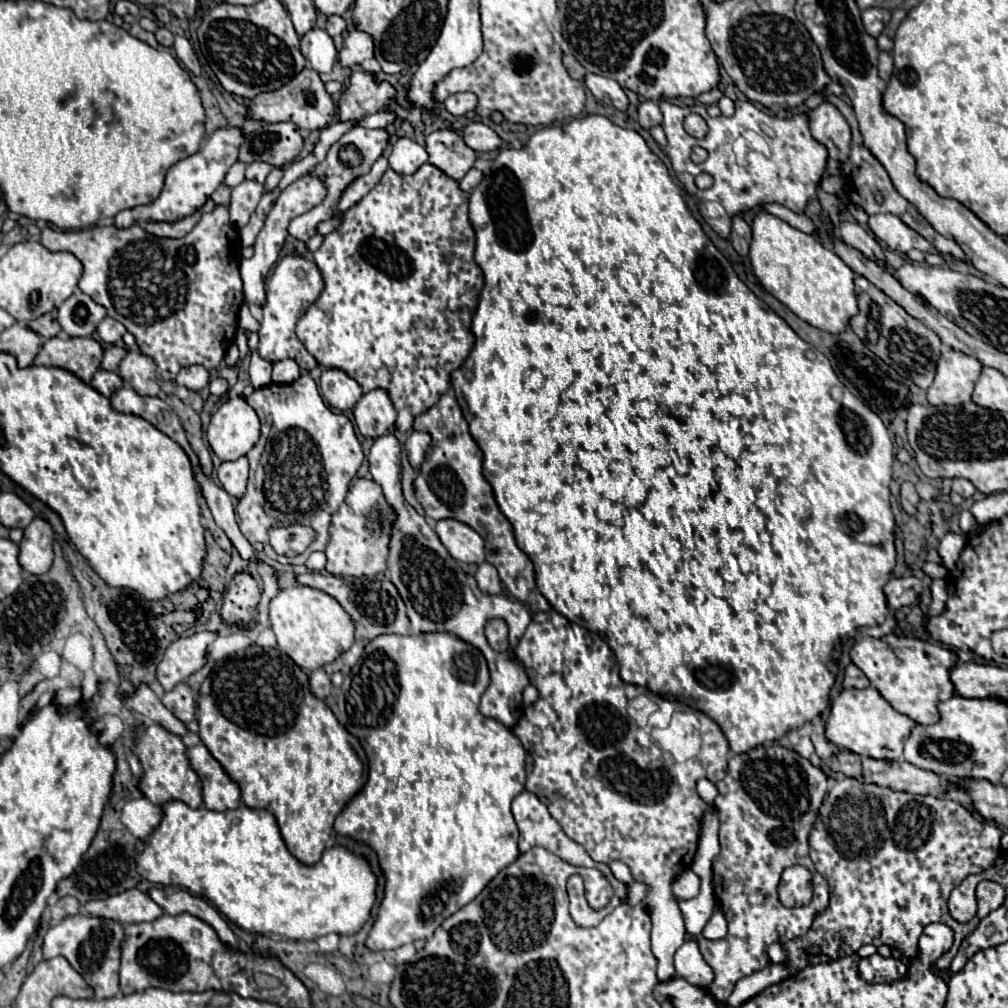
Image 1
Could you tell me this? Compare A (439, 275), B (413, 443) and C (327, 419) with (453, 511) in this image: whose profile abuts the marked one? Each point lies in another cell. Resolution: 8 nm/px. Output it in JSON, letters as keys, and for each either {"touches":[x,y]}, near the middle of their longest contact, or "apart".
{"A":{"touches":[428,408]},"B":{"touches":[427,447]},"C":"apart"}

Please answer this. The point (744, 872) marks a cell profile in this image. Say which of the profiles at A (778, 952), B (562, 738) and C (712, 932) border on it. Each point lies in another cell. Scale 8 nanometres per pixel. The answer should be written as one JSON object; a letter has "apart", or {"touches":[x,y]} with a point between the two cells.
{"A":{"touches":[769,945]},"B":{"touches":[726,768]},"C":{"touches":[725,920]}}

